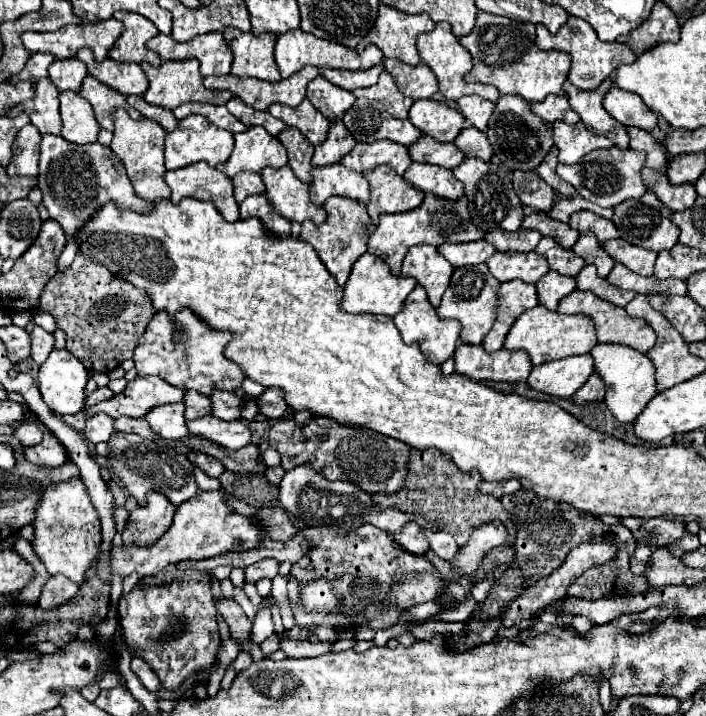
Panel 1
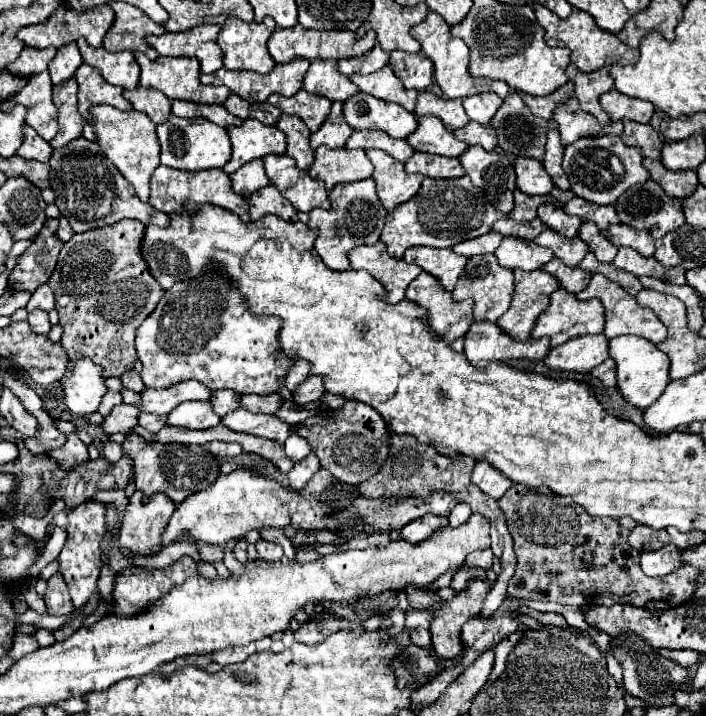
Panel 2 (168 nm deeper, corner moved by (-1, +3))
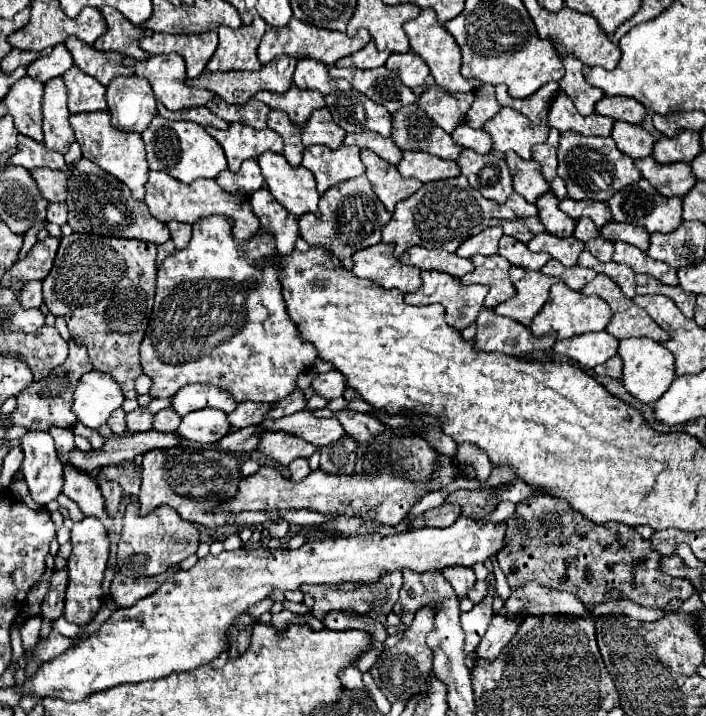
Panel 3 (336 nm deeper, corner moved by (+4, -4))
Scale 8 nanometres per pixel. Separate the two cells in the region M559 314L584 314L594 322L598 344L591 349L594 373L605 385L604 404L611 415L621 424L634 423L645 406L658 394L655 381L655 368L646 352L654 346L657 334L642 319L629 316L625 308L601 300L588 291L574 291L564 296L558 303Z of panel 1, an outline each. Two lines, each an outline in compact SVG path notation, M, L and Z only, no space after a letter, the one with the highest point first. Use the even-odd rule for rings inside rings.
M574 291L564 296L558 303L557 310L559 314L580 315L584 314L594 322L597 342L599 344L621 344L635 351L646 354L654 346L657 334L651 326L647 325L642 319L636 319L629 316L625 308L615 306L601 300L595 294L588 291Z
M597 344L591 349L594 373L605 385L604 404L611 415L621 424L634 423L634 420L643 412L645 406L658 394L655 381L655 368L651 360L634 348L621 344Z

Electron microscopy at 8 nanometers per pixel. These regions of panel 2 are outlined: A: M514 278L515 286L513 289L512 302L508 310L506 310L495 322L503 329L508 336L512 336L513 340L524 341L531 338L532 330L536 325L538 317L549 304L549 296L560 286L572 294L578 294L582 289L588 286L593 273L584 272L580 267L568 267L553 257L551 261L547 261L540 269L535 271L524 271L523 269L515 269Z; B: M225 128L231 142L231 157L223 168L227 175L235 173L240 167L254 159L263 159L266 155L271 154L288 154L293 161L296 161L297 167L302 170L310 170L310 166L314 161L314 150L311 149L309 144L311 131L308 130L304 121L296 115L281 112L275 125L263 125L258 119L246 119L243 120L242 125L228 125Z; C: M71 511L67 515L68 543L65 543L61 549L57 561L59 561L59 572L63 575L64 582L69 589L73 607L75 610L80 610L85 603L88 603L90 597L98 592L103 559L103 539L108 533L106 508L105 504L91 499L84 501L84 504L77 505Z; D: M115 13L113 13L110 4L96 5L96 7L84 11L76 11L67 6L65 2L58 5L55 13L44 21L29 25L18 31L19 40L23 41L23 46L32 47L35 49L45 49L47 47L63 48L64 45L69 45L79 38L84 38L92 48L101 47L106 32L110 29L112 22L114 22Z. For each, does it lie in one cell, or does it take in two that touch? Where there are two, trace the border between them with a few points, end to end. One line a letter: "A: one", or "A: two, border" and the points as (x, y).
A: two, border (541, 268), (549, 272), (561, 285)
B: two, border (274, 126), (283, 132), (286, 141), (286, 153)
C: one
D: one

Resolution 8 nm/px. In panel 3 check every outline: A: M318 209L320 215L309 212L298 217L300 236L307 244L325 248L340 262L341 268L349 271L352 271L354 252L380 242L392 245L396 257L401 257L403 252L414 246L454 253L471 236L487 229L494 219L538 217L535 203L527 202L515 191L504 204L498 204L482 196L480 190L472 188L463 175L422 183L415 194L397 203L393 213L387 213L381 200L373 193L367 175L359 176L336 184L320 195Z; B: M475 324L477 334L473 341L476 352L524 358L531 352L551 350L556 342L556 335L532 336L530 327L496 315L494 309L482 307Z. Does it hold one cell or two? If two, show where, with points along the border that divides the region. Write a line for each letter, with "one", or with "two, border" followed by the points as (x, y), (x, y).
A: two, border (392, 213), (382, 227), (381, 241)
B: one

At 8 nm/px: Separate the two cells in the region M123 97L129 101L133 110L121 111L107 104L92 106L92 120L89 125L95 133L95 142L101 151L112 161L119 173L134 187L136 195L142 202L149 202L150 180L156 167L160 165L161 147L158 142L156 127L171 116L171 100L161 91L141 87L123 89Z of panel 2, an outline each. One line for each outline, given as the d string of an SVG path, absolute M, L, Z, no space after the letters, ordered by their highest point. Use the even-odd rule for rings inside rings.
M141 87L123 89L123 97L129 101L133 110L148 115L155 124L164 123L171 116L171 100L161 91Z
M107 104L92 106L91 117L89 125L94 130L96 144L118 168L119 173L132 184L140 201L149 202L152 173L160 165L161 147L156 133L157 124L140 111L121 111Z

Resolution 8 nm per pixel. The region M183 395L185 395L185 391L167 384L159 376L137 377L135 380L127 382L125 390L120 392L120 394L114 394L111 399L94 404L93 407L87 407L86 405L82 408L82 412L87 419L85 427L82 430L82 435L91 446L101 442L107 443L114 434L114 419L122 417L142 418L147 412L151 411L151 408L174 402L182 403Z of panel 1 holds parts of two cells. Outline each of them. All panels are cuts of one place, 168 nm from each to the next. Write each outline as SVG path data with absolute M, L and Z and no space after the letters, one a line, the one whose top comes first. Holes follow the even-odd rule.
M159 376L137 377L127 382L125 390L114 394L111 399L94 404L93 407L82 408L85 418L104 413L113 419L128 417L142 418L151 408L179 402L182 403L185 391L167 384Z
M95 414L85 422L82 435L91 446L98 443L107 443L114 434L114 419L107 414Z

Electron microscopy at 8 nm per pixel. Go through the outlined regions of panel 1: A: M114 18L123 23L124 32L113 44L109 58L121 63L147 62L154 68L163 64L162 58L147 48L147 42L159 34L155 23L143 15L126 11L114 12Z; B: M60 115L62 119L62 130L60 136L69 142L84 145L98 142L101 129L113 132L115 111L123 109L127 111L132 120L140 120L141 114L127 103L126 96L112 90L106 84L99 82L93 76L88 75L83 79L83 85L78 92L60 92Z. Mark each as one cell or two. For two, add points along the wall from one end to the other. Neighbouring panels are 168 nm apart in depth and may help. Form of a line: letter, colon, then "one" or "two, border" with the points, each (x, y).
A: one
B: two, border (78, 94), (90, 104), (94, 117), (102, 128)

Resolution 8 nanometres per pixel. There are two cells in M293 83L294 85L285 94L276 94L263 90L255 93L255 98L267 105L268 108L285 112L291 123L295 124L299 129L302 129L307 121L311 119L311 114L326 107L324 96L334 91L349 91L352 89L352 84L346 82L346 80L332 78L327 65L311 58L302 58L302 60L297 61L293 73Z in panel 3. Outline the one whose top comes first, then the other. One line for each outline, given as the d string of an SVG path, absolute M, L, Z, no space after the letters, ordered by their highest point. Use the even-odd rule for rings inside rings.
M302 58L297 61L293 73L293 83L296 88L320 92L323 96L338 90L349 91L352 89L352 84L346 80L332 78L327 65L311 58Z
M291 86L285 94L276 94L267 90L255 93L255 98L273 110L280 110L287 114L291 123L302 129L311 119L311 114L326 107L323 94Z

